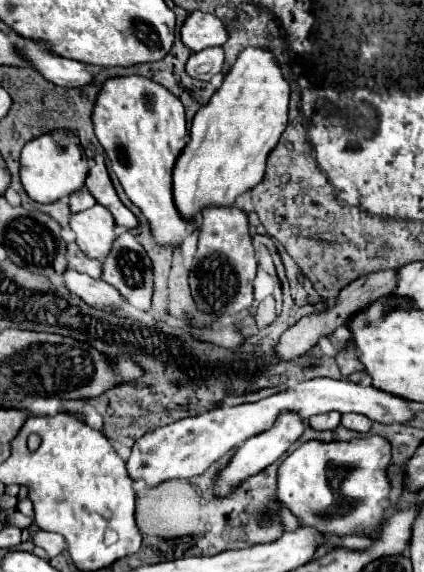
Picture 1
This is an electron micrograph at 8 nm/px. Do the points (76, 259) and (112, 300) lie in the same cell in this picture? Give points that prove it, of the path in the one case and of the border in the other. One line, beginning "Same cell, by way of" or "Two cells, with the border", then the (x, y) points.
Two cells, with the border (68, 267), (77, 270), (77, 272), (88, 274), (93, 278), (100, 279)

